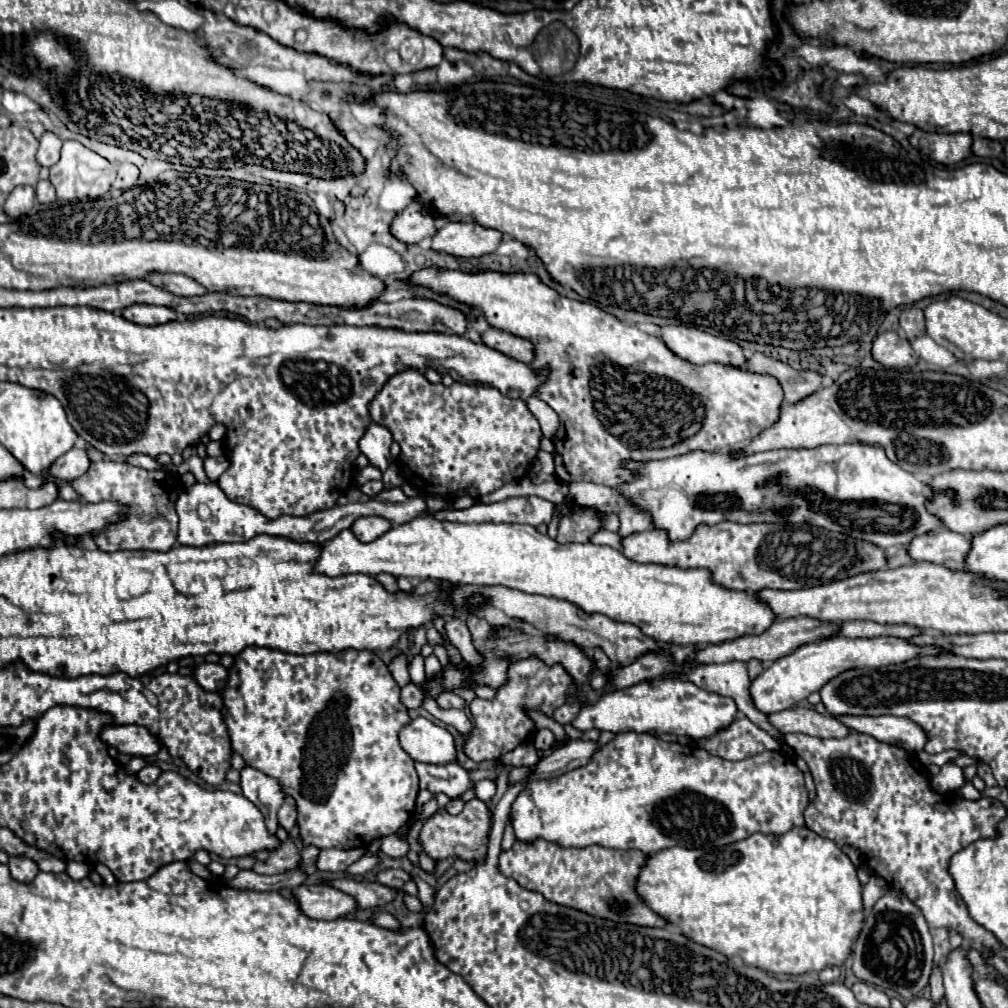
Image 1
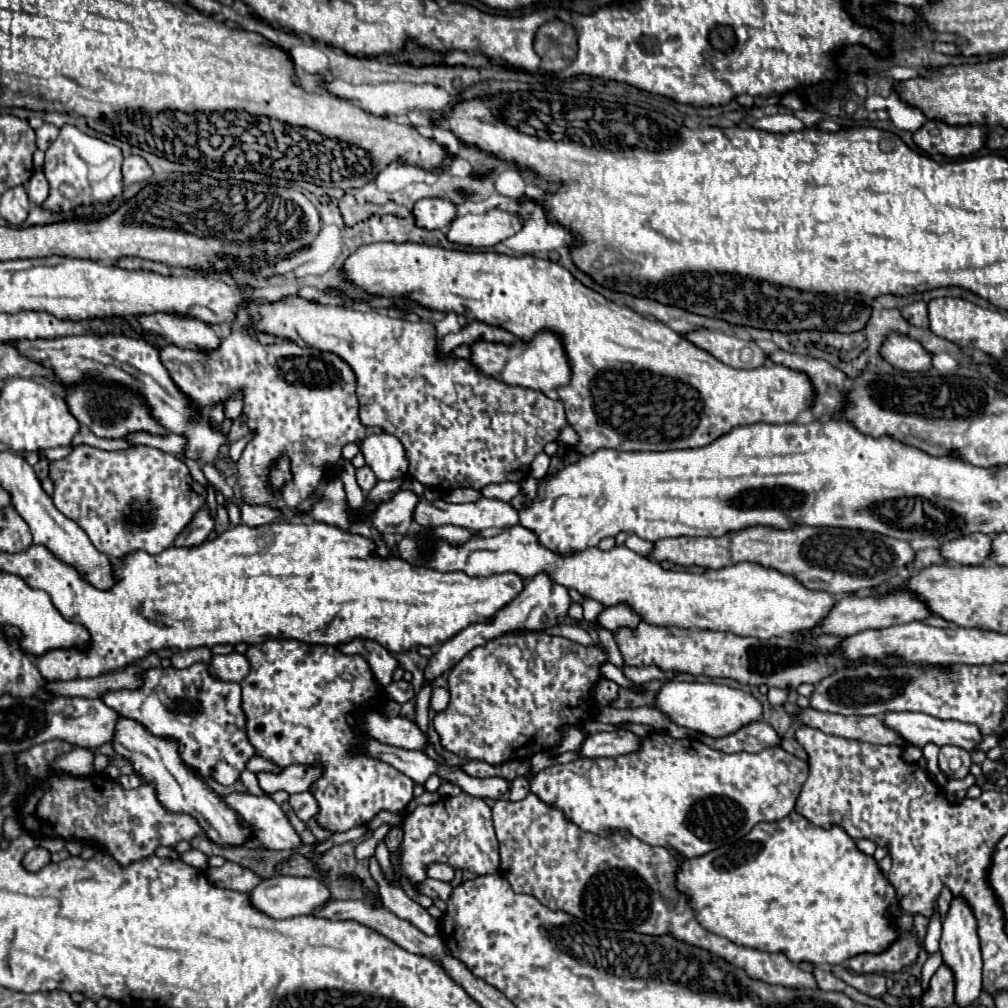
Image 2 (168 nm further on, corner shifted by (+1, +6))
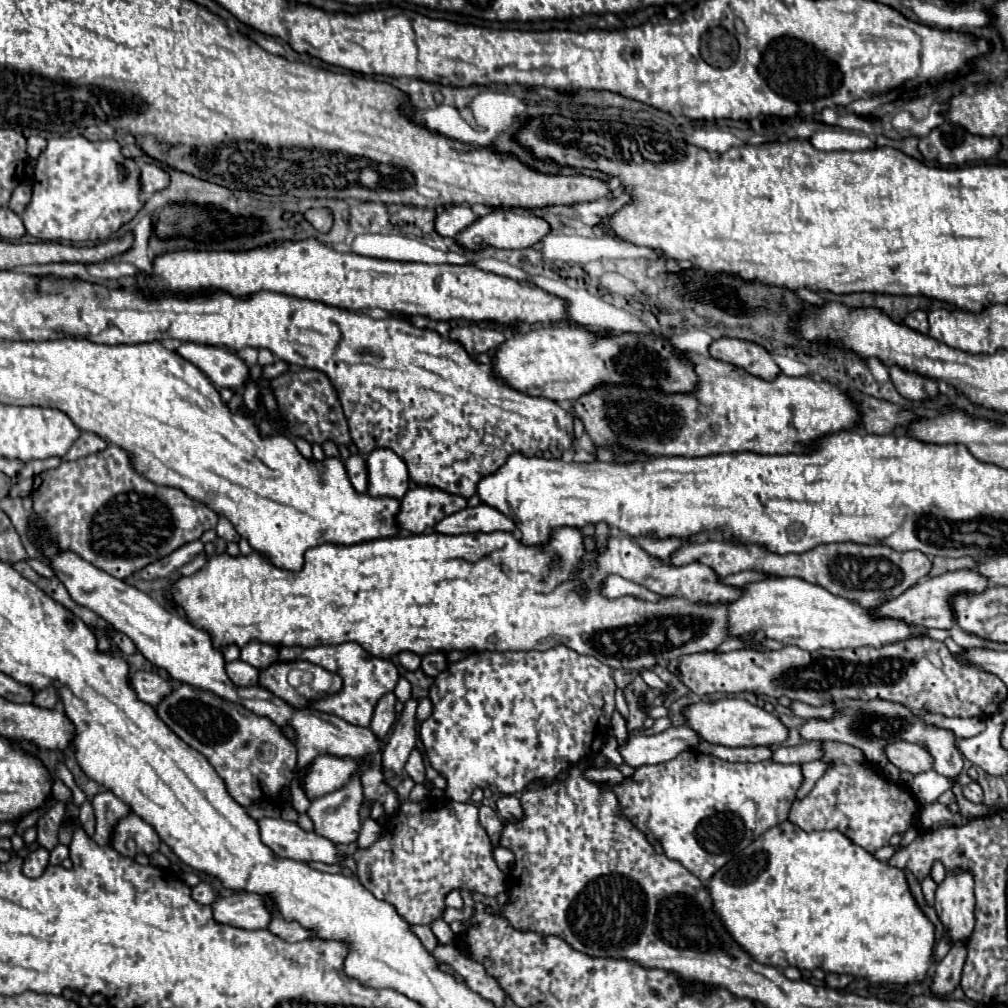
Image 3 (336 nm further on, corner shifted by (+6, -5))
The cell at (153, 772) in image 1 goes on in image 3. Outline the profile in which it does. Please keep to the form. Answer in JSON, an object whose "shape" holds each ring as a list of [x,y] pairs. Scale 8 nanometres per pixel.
{"shape":[[[110,791],[98,793],[92,799],[92,807],[94,805],[96,805],[96,831],[94,831],[92,839],[104,847],[104,845],[110,845],[110,839],[112,839],[112,833],[114,833],[118,821],[124,819],[130,813],[130,809],[122,799],[118,799]]]}

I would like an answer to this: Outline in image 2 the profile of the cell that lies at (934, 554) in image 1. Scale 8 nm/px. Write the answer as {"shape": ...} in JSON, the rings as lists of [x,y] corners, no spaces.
{"shape":[[[975,532],[971,536],[959,536],[959,540],[947,540],[939,546],[941,556],[951,564],[983,564],[991,554],[991,536]]]}

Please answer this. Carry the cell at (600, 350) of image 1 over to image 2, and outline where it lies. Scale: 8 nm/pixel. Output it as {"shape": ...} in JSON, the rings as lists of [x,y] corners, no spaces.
{"shape":[[[381,242],[381,244],[367,244],[361,246],[355,254],[351,254],[345,260],[345,274],[347,278],[357,284],[359,288],[371,292],[371,294],[379,294],[379,296],[391,296],[391,298],[411,298],[417,300],[421,306],[427,306],[431,310],[441,310],[441,312],[455,312],[455,314],[463,314],[471,320],[479,320],[491,326],[499,326],[511,334],[515,334],[519,340],[529,342],[533,340],[533,336],[541,330],[549,330],[553,334],[557,334],[563,342],[569,366],[571,366],[571,380],[567,386],[557,388],[559,400],[565,406],[565,416],[569,426],[577,432],[579,442],[575,446],[569,448],[569,452],[563,456],[563,464],[571,464],[575,462],[579,456],[587,456],[593,454],[595,450],[601,448],[613,448],[613,450],[623,450],[623,452],[661,452],[661,450],[679,450],[679,448],[699,448],[699,446],[707,446],[711,444],[715,438],[719,438],[721,434],[729,432],[731,428],[737,426],[747,426],[747,424],[757,424],[757,422],[765,422],[765,424],[787,424],[791,420],[797,418],[797,414],[801,410],[805,410],[813,398],[813,388],[811,382],[807,380],[807,376],[803,376],[801,372],[793,372],[789,368],[783,368],[779,364],[763,364],[759,368],[753,370],[739,370],[739,368],[731,368],[725,366],[723,362],[719,362],[717,358],[713,358],[709,352],[693,346],[689,340],[681,338],[677,332],[673,332],[667,324],[657,322],[657,320],[649,320],[641,314],[637,314],[635,310],[627,308],[627,306],[617,306],[615,302],[605,300],[601,294],[585,288],[581,282],[577,282],[565,268],[561,268],[559,264],[551,262],[551,260],[541,260],[537,256],[505,256],[505,254],[495,254],[495,252],[459,252],[459,250],[445,250],[439,246],[427,246],[427,244],[393,244],[393,242]]]}

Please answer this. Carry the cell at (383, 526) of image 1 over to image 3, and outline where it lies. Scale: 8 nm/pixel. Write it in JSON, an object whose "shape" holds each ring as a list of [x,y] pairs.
{"shape":[[[414,487],[402,499],[398,525],[408,533],[424,533],[426,527],[466,507],[466,499],[438,487]]]}

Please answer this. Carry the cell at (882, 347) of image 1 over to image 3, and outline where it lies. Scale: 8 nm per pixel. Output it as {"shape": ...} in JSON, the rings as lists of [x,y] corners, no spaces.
{"shape":[[[890,367],[890,377],[894,387],[898,389],[898,393],[910,401],[924,401],[924,399],[936,399],[938,397],[938,381],[916,375],[916,373],[908,373],[900,367]]]}

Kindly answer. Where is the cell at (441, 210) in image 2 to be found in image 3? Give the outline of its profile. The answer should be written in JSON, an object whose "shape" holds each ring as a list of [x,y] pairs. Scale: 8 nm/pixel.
{"shape":[[[450,205],[436,217],[436,231],[442,237],[456,237],[460,231],[470,227],[470,223],[478,221],[480,217],[472,211],[472,207],[464,205]]]}

